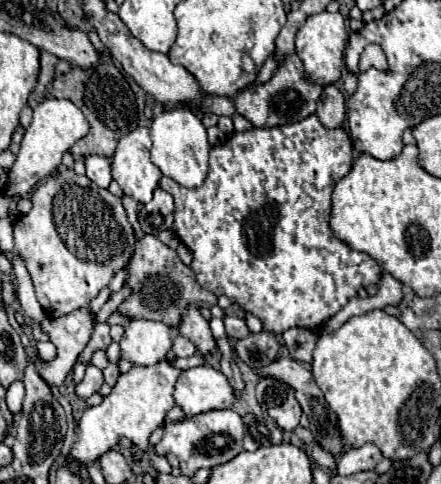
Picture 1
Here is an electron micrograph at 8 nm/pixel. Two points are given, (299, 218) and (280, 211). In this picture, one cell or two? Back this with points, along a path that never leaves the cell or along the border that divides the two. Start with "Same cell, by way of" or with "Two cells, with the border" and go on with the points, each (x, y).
Same cell, by way of (290, 212)

